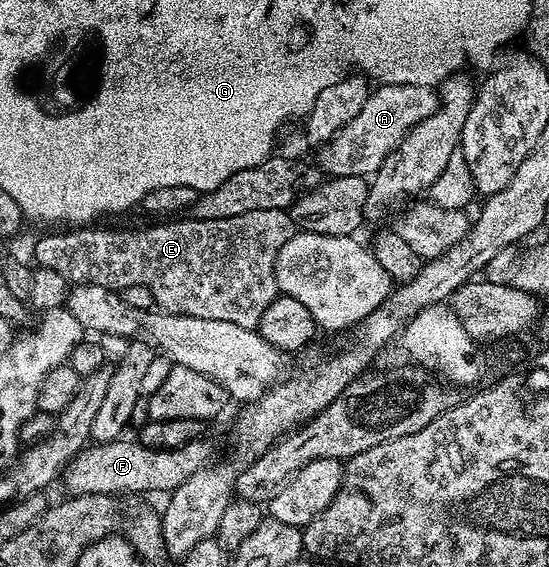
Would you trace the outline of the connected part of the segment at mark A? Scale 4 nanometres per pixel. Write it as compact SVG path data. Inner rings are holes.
M381 84L369 94L360 113L352 122L337 132L328 143L321 145L317 163L329 177L372 176L396 145L410 132L412 126L431 117L441 104L441 95L435 88L411 84Z

